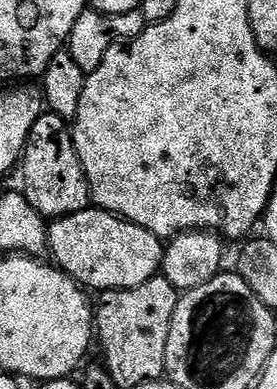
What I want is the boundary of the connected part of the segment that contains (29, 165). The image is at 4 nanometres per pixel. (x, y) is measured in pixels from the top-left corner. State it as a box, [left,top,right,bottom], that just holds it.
[20,113,91,220]

